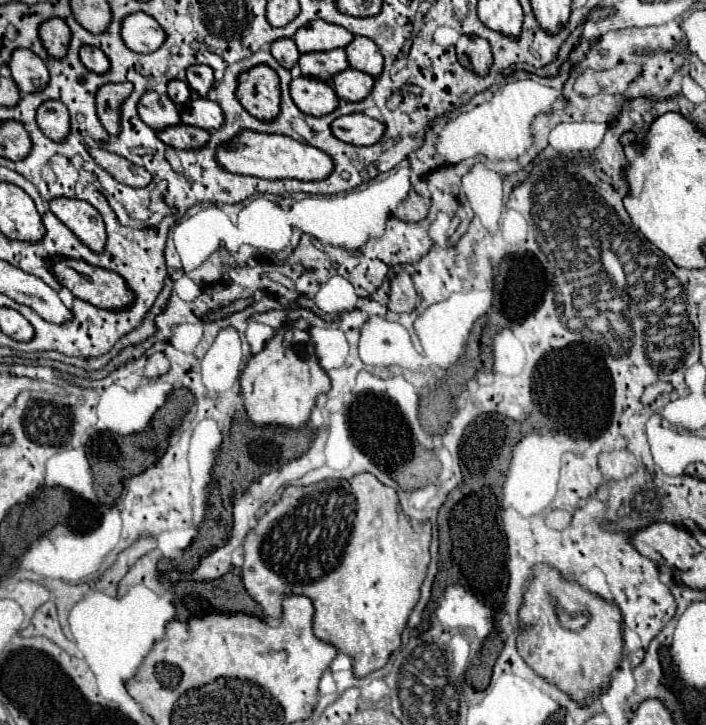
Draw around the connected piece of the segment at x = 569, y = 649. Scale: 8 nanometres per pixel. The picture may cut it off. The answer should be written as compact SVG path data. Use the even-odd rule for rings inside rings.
M536 564L536 568L532 568L532 570L534 570L534 576L532 576L532 580L524 592L524 600L522 600L522 606L518 610L518 622L520 622L520 634L518 634L518 642L516 642L518 652L536 674L554 682L560 690L568 692L574 700L586 702L586 700L590 700L590 696L594 692L600 692L604 686L608 686L610 674L620 664L620 658L622 658L622 616L620 616L620 608L616 608L614 602L608 602L602 596L592 594L590 590L582 588L578 582L564 580L564 576L560 576L560 572L556 572L556 568L548 568L548 564ZM554 604L560 604L568 614L588 612L590 622L578 632L566 630L556 620Z

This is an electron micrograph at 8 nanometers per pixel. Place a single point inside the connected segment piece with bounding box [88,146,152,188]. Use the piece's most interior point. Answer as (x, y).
(124, 171)

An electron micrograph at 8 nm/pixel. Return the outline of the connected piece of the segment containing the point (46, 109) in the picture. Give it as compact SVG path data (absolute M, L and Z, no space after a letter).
M46 100L40 104L36 110L36 122L40 130L52 140L62 140L70 130L68 108L60 100Z

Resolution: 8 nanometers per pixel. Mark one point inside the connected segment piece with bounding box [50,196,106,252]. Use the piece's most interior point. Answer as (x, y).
(83, 219)

